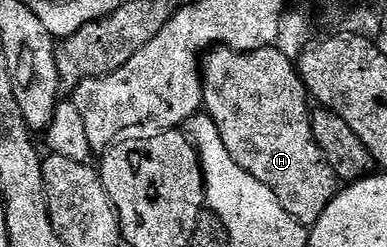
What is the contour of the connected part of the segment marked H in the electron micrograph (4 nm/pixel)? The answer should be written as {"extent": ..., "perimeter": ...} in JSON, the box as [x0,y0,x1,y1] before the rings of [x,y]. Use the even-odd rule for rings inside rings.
{"extent":[201,46,337,226],"perimeter":[[[220,46],[202,57],[201,75],[203,108],[206,115],[213,118],[217,130],[221,130],[221,142],[225,142],[225,150],[233,154],[233,162],[237,162],[241,170],[253,174],[257,182],[265,182],[265,186],[277,194],[277,202],[285,206],[287,213],[298,224],[314,226],[334,198],[337,181],[313,138],[311,115],[307,108],[309,97],[293,67],[292,57],[290,60],[279,46],[252,52],[235,52],[232,48]]]}

